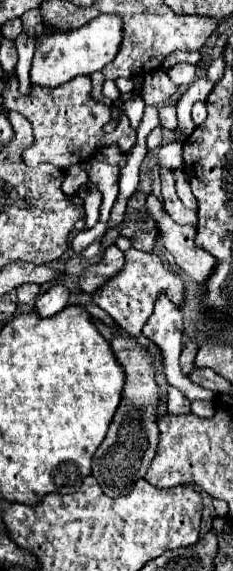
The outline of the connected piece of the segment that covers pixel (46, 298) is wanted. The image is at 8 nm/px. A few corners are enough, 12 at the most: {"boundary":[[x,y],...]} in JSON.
{"boundary":[[63,285],[39,295],[33,311],[43,317],[59,313],[69,299]]}

